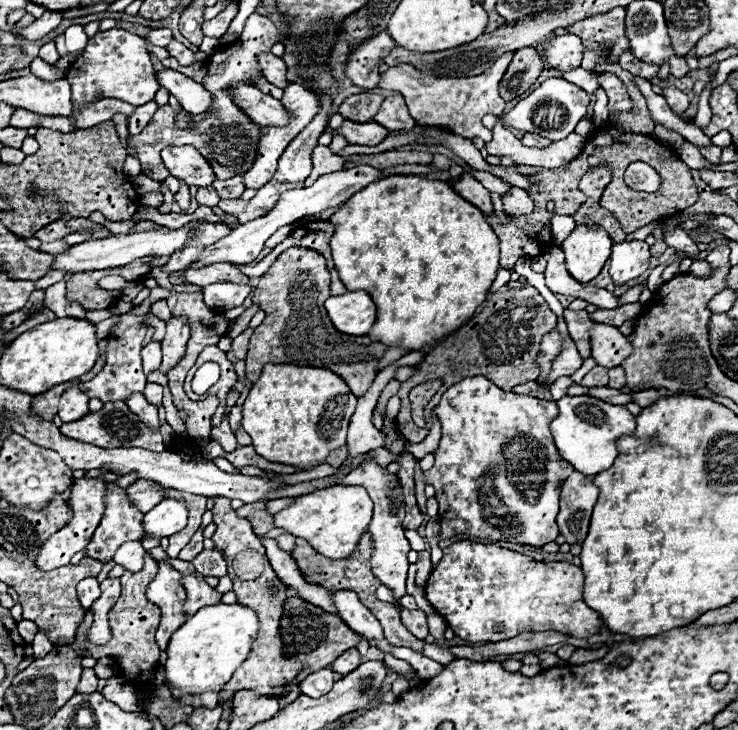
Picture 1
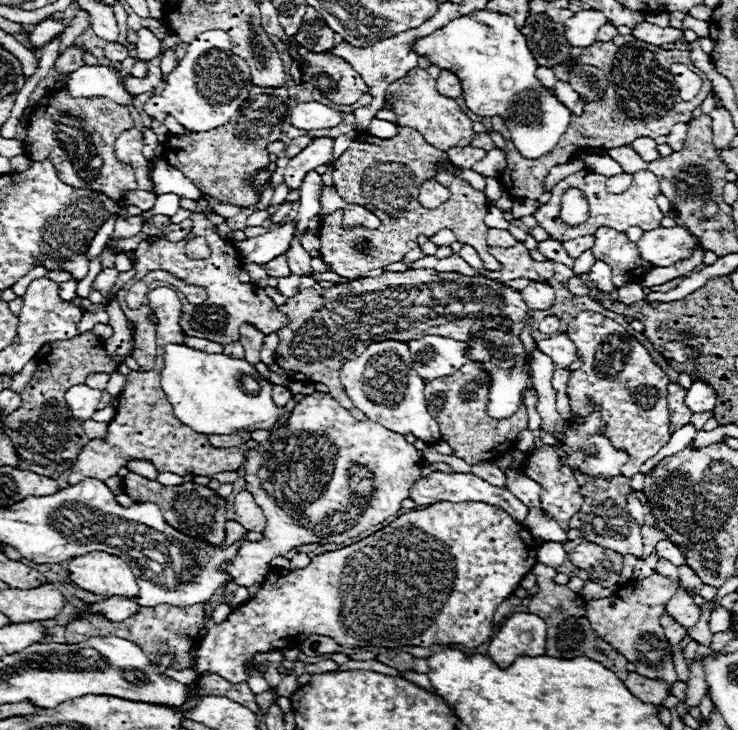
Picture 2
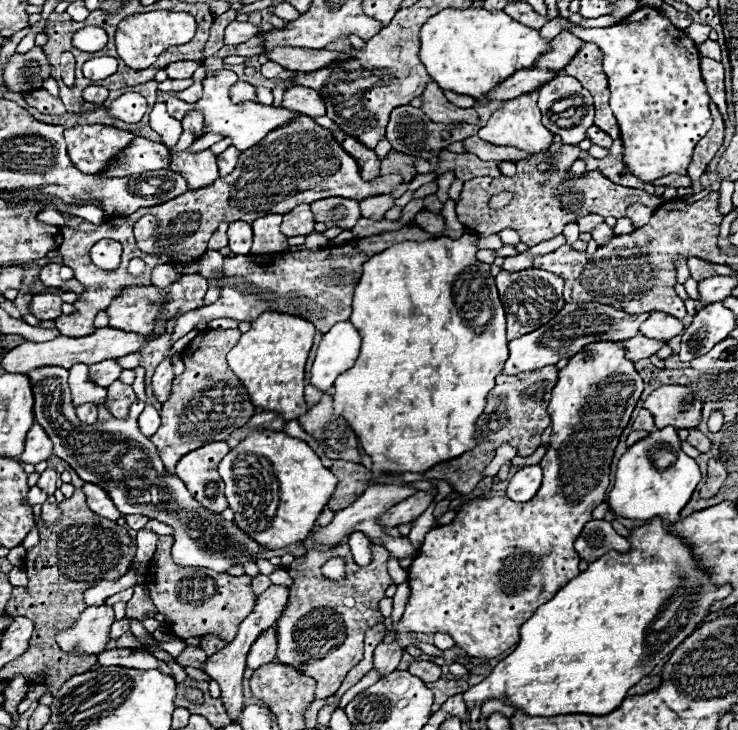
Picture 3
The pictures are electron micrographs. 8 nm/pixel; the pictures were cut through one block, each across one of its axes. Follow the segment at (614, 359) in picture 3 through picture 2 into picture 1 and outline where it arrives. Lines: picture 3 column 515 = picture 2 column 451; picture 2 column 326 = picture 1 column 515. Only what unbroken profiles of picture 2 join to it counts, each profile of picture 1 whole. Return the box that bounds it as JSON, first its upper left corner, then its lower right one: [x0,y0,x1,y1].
[424,540,602,642]

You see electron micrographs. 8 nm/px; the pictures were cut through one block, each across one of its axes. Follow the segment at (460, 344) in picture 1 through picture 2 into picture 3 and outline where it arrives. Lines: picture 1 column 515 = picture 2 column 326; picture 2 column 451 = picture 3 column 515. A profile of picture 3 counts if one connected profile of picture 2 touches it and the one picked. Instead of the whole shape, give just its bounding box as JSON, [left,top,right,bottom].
[496,268,564,340]

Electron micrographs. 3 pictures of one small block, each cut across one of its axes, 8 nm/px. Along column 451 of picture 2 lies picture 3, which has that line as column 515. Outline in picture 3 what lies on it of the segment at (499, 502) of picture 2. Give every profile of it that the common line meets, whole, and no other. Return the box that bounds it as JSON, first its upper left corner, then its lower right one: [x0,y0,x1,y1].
[506,464,542,502]

